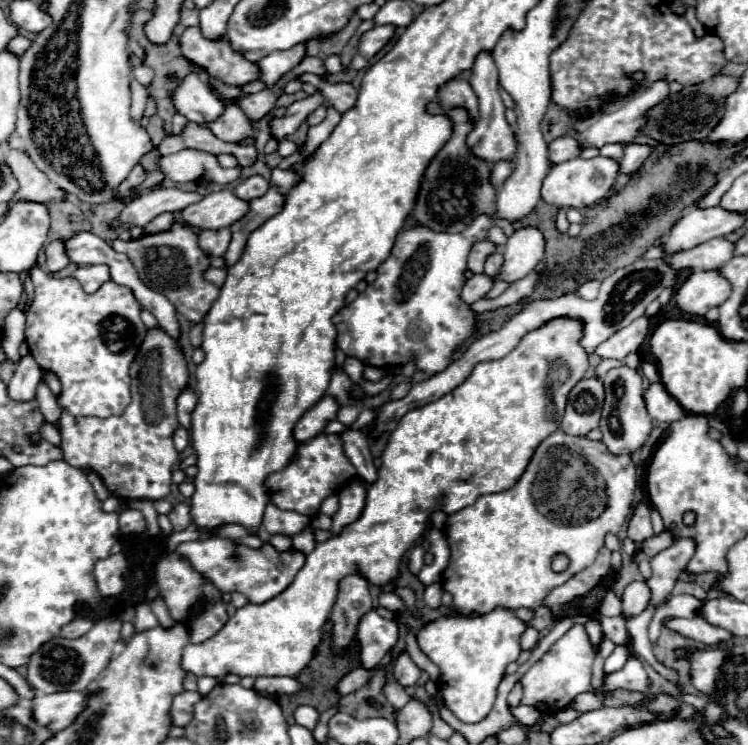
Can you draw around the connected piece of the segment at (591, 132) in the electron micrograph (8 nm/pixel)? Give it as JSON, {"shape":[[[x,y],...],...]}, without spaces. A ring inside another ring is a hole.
{"shape":[[[657,79],[657,81],[651,81],[649,83],[649,89],[643,89],[641,93],[637,93],[633,99],[621,103],[615,111],[611,113],[605,113],[589,123],[581,123],[579,125],[579,131],[577,131],[577,143],[581,145],[581,149],[589,149],[589,147],[595,147],[595,149],[601,149],[603,145],[607,143],[627,143],[631,139],[635,139],[639,133],[641,133],[641,125],[645,123],[645,111],[651,109],[653,105],[661,103],[665,97],[669,95],[669,85],[665,79]]]}

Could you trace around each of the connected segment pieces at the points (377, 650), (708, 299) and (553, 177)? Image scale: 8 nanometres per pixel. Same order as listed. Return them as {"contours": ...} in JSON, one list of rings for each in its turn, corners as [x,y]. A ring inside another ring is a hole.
{"contours":[[[[367,611],[361,617],[359,625],[357,625],[357,635],[359,635],[359,641],[361,641],[361,663],[363,663],[363,669],[373,669],[377,663],[380,663],[387,651],[395,647],[395,643],[399,641],[399,625],[379,617],[375,611]]],[[[717,271],[693,273],[677,291],[677,305],[691,313],[703,317],[711,307],[719,307],[731,293],[731,285]]],[[[601,155],[595,159],[575,157],[575,159],[569,159],[565,163],[551,167],[541,187],[541,199],[547,205],[555,205],[555,207],[575,207],[575,209],[591,207],[603,197],[607,197],[617,175],[619,175],[619,165],[613,159],[607,159]]]]}

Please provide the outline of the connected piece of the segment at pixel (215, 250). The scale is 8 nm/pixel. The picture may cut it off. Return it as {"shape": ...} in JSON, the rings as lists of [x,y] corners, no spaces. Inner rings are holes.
{"shape":[[[217,229],[217,231],[201,231],[199,233],[199,247],[211,255],[211,257],[223,257],[231,241],[229,229]]]}

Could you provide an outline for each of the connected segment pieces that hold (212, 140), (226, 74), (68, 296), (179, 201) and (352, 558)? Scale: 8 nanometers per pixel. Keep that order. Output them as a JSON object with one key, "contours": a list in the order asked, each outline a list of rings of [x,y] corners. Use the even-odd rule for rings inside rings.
{"contours":[[[[189,123],[181,135],[167,139],[163,153],[177,153],[181,149],[201,149],[207,153],[231,153],[239,159],[241,167],[249,167],[257,161],[257,149],[255,147],[247,147],[247,161],[245,161],[245,147],[237,145],[237,143],[223,143],[221,139],[217,139],[209,129],[205,129],[203,125],[197,123]]],[[[187,27],[179,37],[181,53],[189,61],[205,67],[205,71],[227,85],[243,85],[259,79],[259,69],[241,57],[225,37],[207,39],[199,27]]],[[[37,265],[29,271],[29,277],[33,281],[35,293],[29,311],[25,313],[27,315],[25,343],[33,359],[41,365],[41,369],[51,369],[59,375],[61,395],[57,397],[57,403],[73,415],[95,415],[95,417],[121,415],[131,401],[129,365],[135,359],[137,349],[143,343],[147,331],[147,327],[139,317],[141,305],[137,303],[135,295],[113,281],[107,281],[99,291],[89,295],[81,289],[77,279],[73,277],[57,279],[45,273]]],[[[157,189],[141,193],[137,199],[125,205],[125,209],[111,221],[111,229],[117,229],[121,225],[127,227],[145,227],[153,217],[171,211],[179,213],[187,205],[201,201],[201,195],[195,191],[179,191],[179,189]]],[[[553,319],[547,325],[527,333],[521,343],[503,359],[479,363],[465,379],[465,383],[461,383],[451,393],[425,407],[417,407],[405,413],[383,451],[379,479],[367,491],[367,503],[361,517],[345,527],[341,535],[335,535],[325,543],[317,543],[313,553],[307,555],[305,567],[281,595],[261,605],[247,603],[245,607],[237,609],[237,613],[217,635],[197,645],[185,645],[181,667],[195,677],[209,675],[215,679],[223,679],[227,673],[239,677],[293,677],[303,671],[321,641],[321,627],[331,615],[341,577],[349,573],[361,573],[377,587],[391,583],[397,577],[401,557],[423,535],[425,523],[435,509],[455,513],[467,505],[473,505],[473,501],[483,493],[499,493],[515,485],[515,481],[529,465],[537,445],[549,437],[549,433],[559,429],[567,395],[589,369],[587,353],[579,347],[581,333],[583,325],[579,319]]]]}

